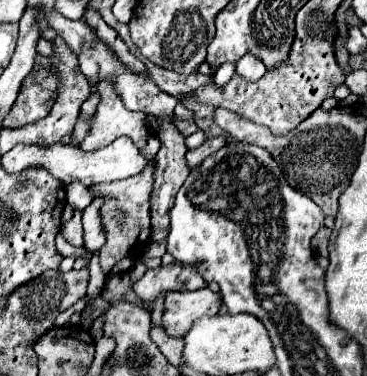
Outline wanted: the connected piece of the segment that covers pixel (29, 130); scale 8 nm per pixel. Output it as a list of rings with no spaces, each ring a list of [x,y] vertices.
[[[61,37],[55,39],[55,61],[57,61],[57,69],[59,69],[59,75],[61,75],[59,97],[57,97],[51,113],[45,119],[39,119],[37,123],[23,125],[23,143],[37,143],[37,145],[43,145],[43,147],[53,145],[53,143],[61,143],[61,139],[73,131],[75,121],[77,121],[79,111],[81,111],[81,105],[91,95],[91,85],[79,73],[79,63],[77,63],[75,53],[71,53],[71,49],[67,49],[67,45],[61,41]]]

